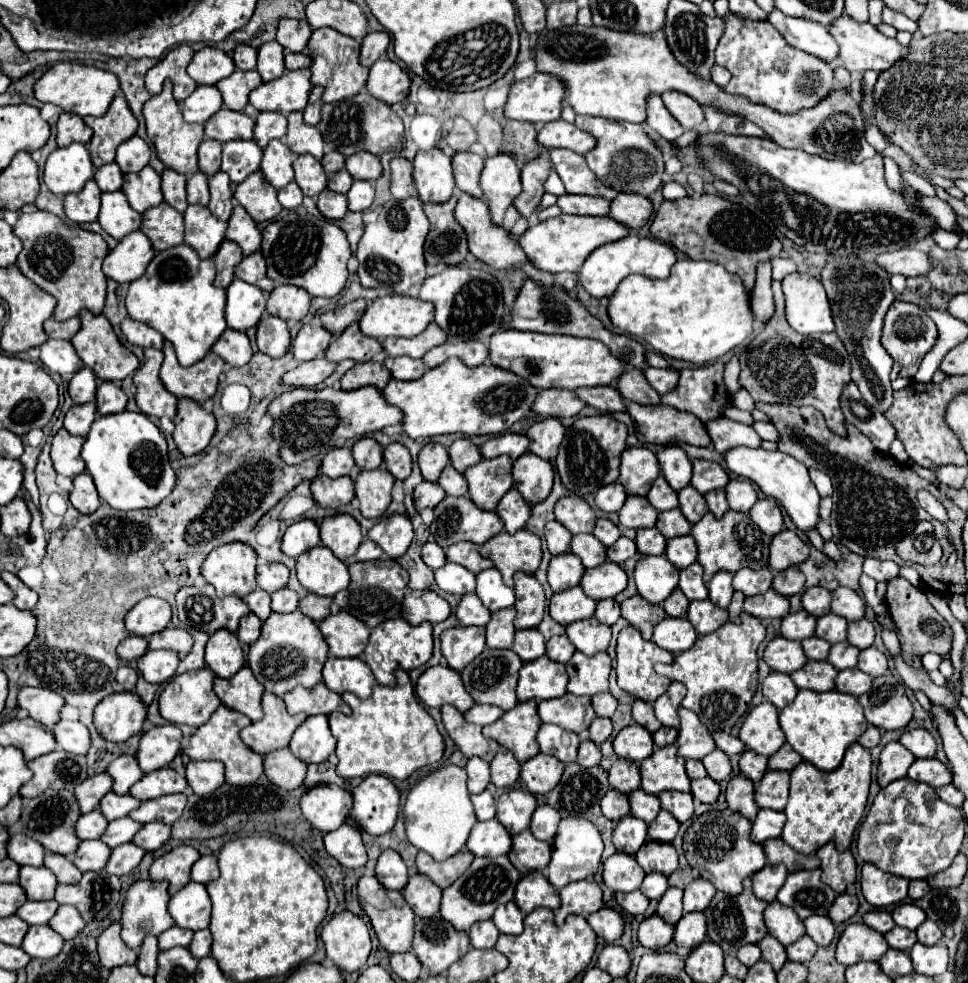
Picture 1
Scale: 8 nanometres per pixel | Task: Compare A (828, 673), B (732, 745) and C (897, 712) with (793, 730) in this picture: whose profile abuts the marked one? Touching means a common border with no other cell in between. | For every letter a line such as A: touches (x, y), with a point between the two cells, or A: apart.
A: touches (816, 691)
B: apart
C: touches (863, 710)

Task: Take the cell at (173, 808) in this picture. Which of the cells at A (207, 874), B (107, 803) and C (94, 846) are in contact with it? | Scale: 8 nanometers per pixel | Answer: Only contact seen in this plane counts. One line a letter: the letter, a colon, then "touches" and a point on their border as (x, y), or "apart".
A: apart
B: touches (135, 809)
C: apart

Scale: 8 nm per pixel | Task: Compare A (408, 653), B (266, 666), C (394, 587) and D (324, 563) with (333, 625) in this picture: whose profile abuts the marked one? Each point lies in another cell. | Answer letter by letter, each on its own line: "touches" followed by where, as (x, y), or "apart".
A: touches (367, 642)
B: touches (323, 638)
C: touches (356, 617)
D: apart

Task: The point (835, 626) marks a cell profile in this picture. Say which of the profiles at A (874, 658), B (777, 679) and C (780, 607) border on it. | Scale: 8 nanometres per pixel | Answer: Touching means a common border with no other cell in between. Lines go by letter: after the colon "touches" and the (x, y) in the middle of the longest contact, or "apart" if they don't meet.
A: apart
B: apart
C: apart

